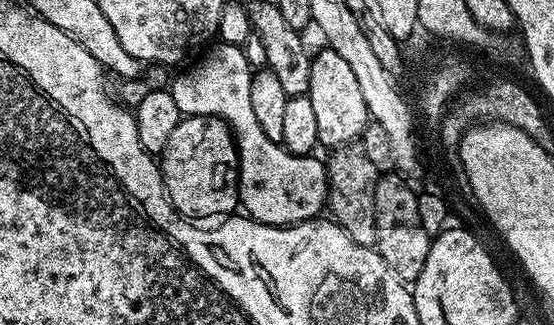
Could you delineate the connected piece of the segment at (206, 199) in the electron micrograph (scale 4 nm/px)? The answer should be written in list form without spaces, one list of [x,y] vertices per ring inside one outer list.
[[[211,116],[182,117],[171,140],[167,142],[159,162],[165,191],[173,207],[182,216],[213,218],[216,214],[229,216],[239,206],[239,159],[233,131],[223,120]]]

